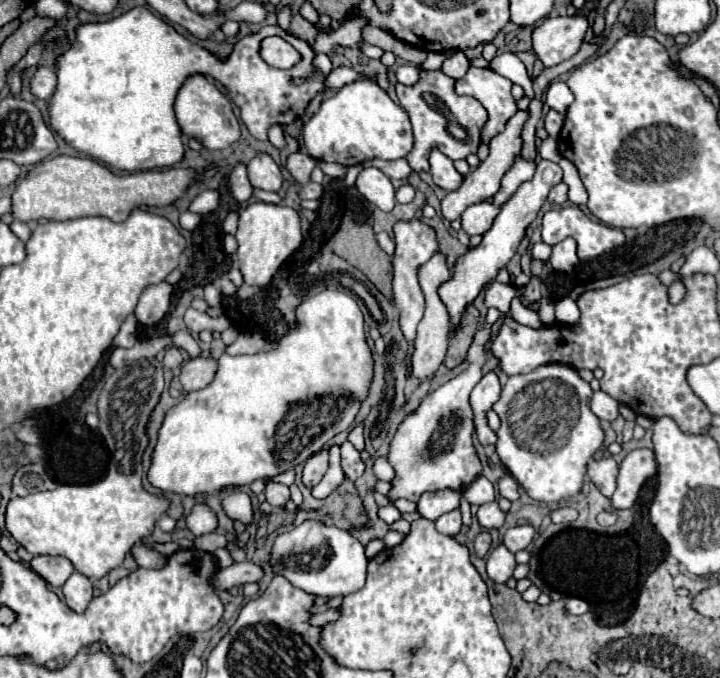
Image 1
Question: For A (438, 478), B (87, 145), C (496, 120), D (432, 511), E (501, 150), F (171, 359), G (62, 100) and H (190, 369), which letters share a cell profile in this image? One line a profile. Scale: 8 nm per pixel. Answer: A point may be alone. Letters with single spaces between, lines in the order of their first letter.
A
B G
C
D
E
F
H

